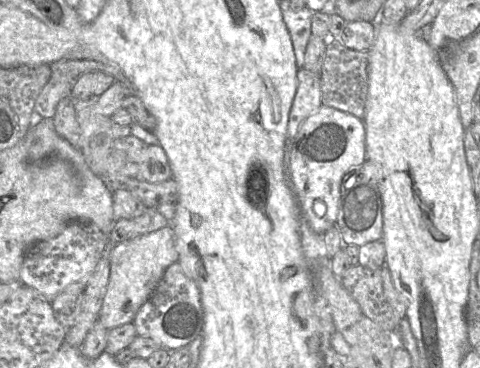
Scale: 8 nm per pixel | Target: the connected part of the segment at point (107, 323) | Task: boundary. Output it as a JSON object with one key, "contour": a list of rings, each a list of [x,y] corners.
{"contour":[[[170,225],[113,245],[110,252],[109,282],[99,314],[99,322],[107,330],[133,323],[137,312],[154,293],[166,269],[178,260],[175,233]]]}

